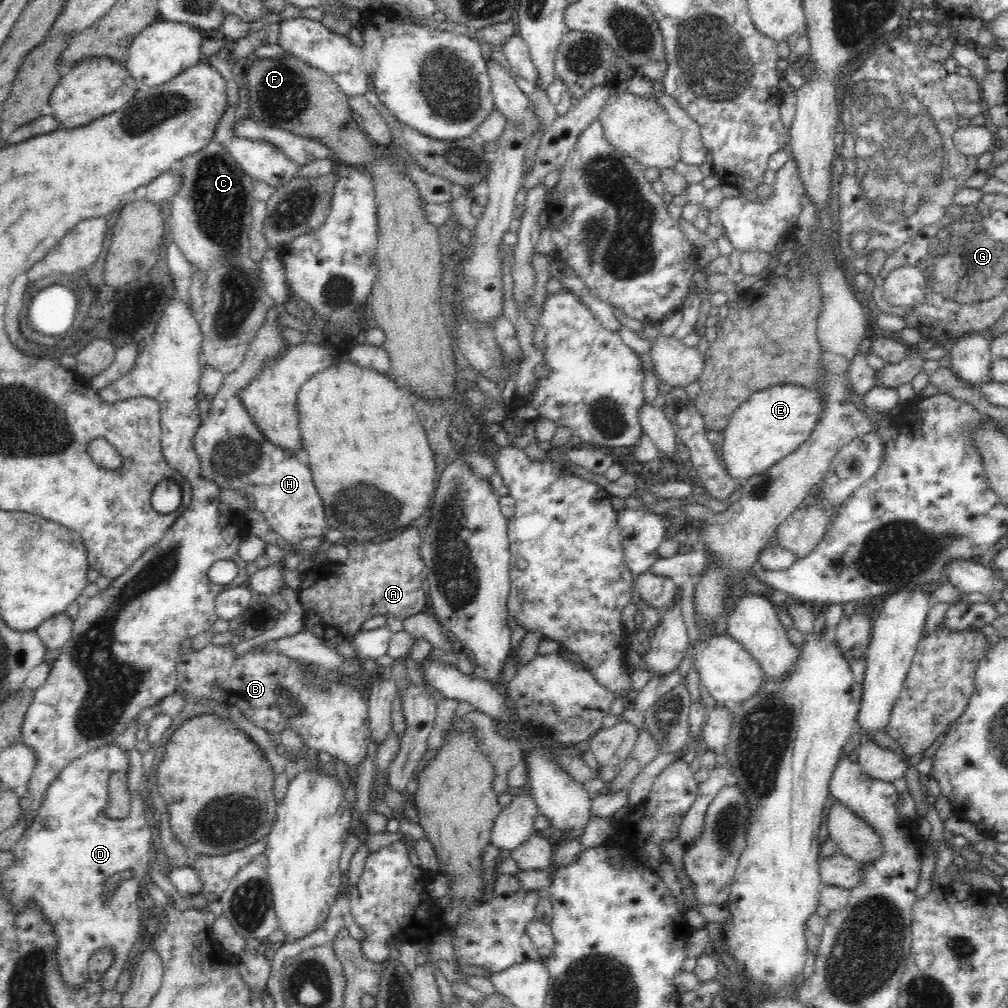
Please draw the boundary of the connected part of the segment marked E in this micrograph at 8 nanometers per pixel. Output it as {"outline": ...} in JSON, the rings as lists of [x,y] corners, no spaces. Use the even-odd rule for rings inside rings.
{"outline":[[[786,383],[757,390],[748,400],[738,405],[724,429],[724,439],[720,442],[718,450],[727,474],[743,482],[754,475],[766,472],[787,454],[792,454],[812,434],[821,417],[824,403],[821,392],[808,385]]]}

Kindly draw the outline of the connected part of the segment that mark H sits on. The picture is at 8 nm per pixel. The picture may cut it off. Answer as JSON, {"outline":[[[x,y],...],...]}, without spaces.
{"outline":[[[269,316],[250,343],[243,363],[223,378],[222,386],[210,396],[211,407],[207,417],[200,420],[194,432],[194,451],[198,455],[201,478],[210,480],[220,491],[237,491],[260,512],[267,523],[284,541],[300,546],[305,539],[322,538],[329,530],[325,520],[324,504],[316,491],[313,477],[303,456],[286,451],[270,442],[250,418],[236,392],[244,388],[262,368],[266,358],[286,350],[286,342],[278,337],[280,324]]]}

